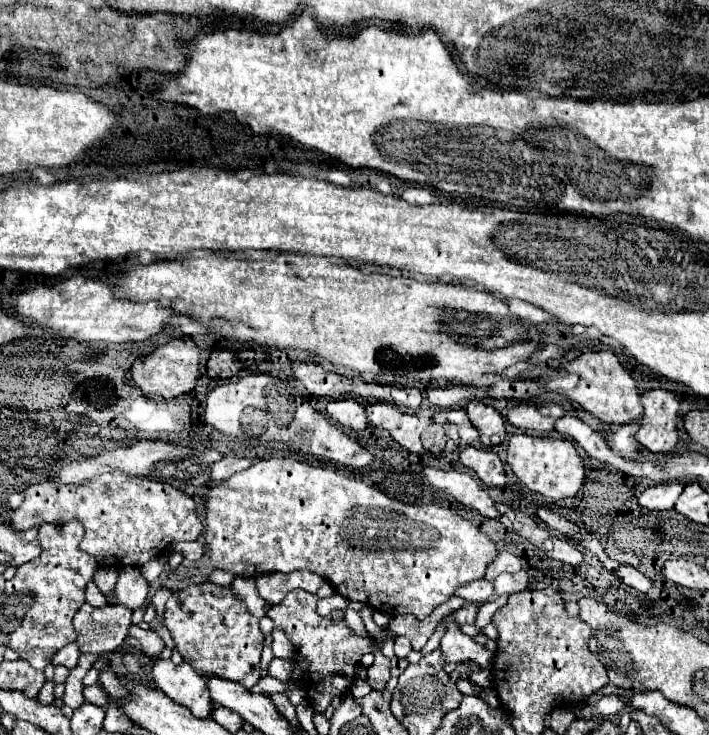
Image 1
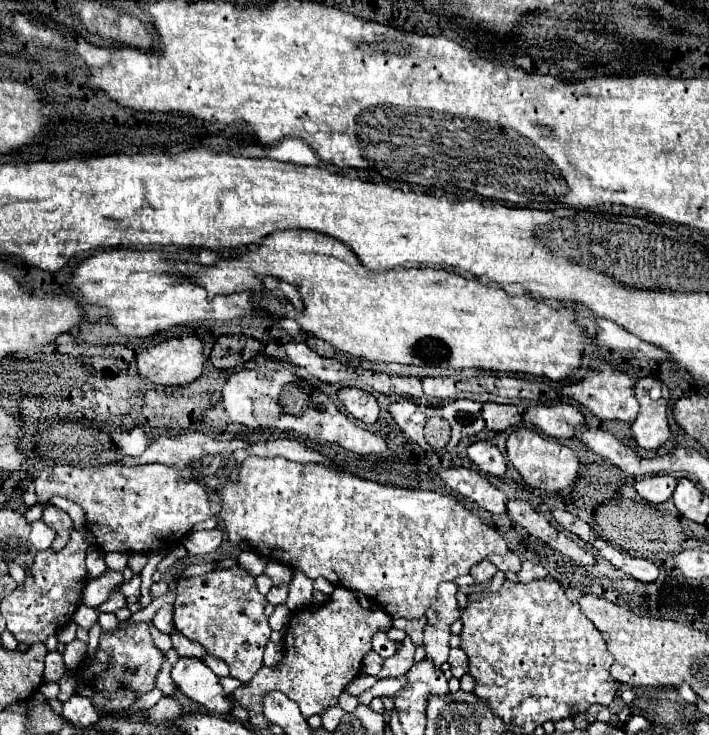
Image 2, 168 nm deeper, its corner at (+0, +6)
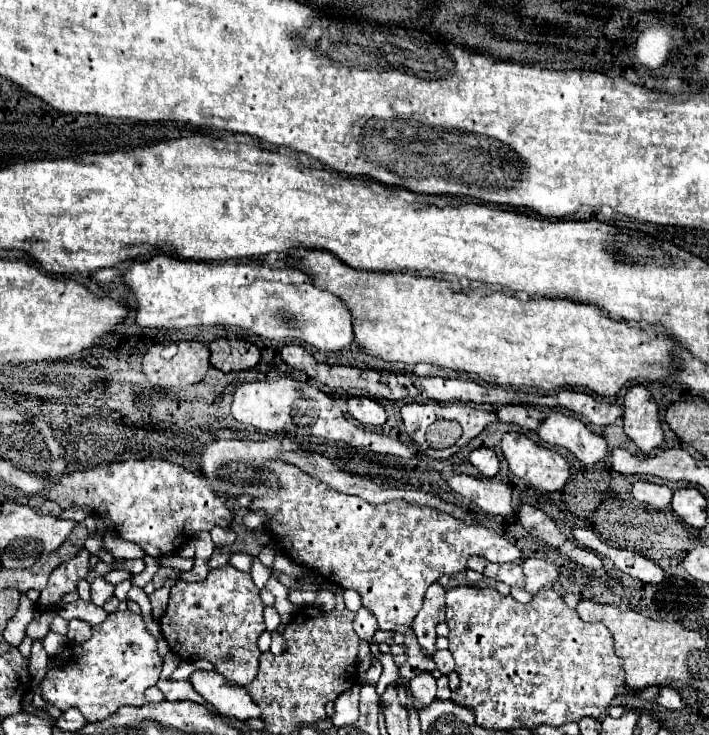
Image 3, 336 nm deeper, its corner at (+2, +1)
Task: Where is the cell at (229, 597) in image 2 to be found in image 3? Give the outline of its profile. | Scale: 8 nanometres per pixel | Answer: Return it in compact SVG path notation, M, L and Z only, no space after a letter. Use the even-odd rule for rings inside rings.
M228 564L210 570L202 582L176 582L160 618L160 630L170 650L182 660L208 660L224 678L248 686L258 672L258 636L266 630L262 610L260 590L250 574Z

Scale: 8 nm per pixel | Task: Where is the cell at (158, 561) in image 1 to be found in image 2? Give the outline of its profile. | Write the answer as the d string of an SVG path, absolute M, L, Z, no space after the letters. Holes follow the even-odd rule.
M141 573L135 574L132 580L128 583L123 583L120 586L120 592L127 598L129 596L136 596L138 601L141 598L140 593Z

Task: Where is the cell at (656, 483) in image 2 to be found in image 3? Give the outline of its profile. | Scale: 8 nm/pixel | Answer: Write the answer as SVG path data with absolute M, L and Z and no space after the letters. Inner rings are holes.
M640 480L632 486L632 496L638 502L646 502L654 508L668 508L670 500L672 500L672 490L664 484L654 484L654 482Z

